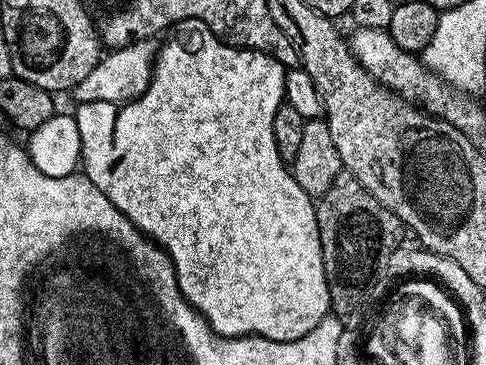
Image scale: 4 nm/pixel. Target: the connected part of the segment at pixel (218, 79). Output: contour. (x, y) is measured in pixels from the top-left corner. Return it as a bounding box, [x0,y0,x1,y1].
[74,28,331,342]

